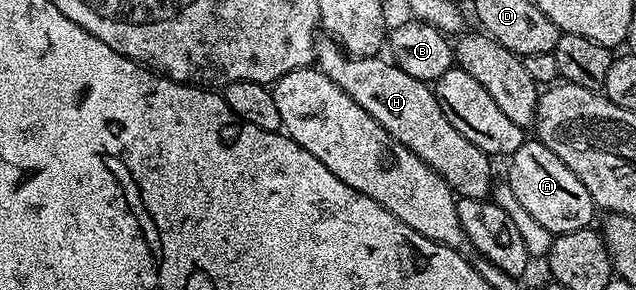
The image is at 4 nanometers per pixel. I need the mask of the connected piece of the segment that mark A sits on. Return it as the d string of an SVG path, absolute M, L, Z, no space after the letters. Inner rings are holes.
M525 140L510 156L505 184L517 196L517 200L544 228L556 234L568 234L588 229L597 215L597 207L589 196L589 188L573 176L571 169L545 144L538 140Z

